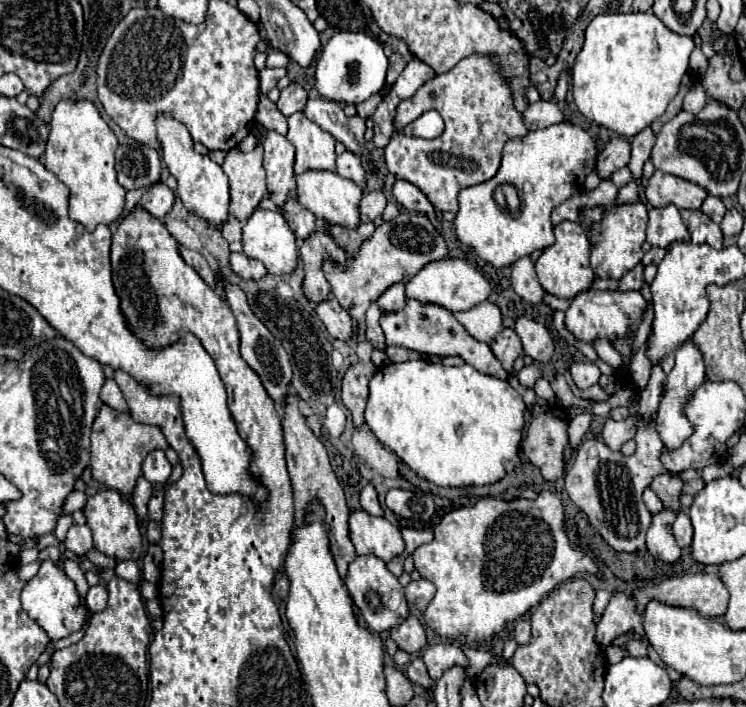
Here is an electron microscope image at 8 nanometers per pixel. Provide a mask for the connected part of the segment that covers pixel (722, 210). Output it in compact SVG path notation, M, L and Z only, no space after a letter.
M708 196L708 198L704 200L704 204L702 204L700 210L718 224L718 222L722 222L722 218L724 218L724 214L726 214L726 204L724 204L722 198L718 198L718 196Z

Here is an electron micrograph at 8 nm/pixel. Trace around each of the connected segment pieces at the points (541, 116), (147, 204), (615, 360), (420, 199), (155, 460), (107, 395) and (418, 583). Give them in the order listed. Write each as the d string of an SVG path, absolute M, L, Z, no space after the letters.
M538 100L534 104L528 104L528 108L524 110L524 124L528 130L546 128L562 120L564 120L564 114L554 100Z
M162 182L150 186L150 188L142 194L142 198L140 198L140 202L138 202L140 208L144 208L148 214L152 214L154 218L158 218L160 222L162 222L164 216L170 212L172 204L174 204L174 192L172 192L166 184L162 184Z
M596 338L596 340L592 340L592 346L594 346L596 354L598 354L604 362L608 362L610 366L620 366L620 354L612 348L612 344L610 344L606 338Z
M396 180L396 184L394 184L394 198L408 212L420 212L420 214L426 214L426 216L434 214L434 206L430 204L430 200L414 184L410 184L406 180Z
M162 450L150 452L142 464L144 478L154 486L164 486L170 478L170 472L172 472L172 464L166 460Z
M106 378L102 390L100 390L100 402L110 406L114 412L126 412L128 406L126 406L126 400L118 388L118 384L112 380L112 378Z
M412 580L408 586L406 586L406 600L408 600L408 606L412 608L412 612L424 612L426 604L430 604L432 596L434 596L434 584L430 580Z

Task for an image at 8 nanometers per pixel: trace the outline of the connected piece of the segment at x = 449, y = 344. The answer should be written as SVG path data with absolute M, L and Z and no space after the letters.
M406 300L406 306L396 312L382 312L380 326L386 338L386 346L402 346L408 350L416 350L420 354L428 356L460 356L466 364L474 366L482 374L490 374L496 378L506 380L508 374L504 372L502 364L492 354L490 346L478 340L472 340L468 332L464 332L464 326L454 318L454 314L438 304L424 304L420 300Z

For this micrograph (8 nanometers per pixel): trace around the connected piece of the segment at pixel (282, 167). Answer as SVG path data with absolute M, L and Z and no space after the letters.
M268 130L264 136L260 136L260 146L264 148L264 170L266 170L266 180L268 180L268 196L278 204L278 210L280 210L280 204L288 198L296 198L296 184L294 184L294 148L292 144L280 136L278 132L274 130Z

